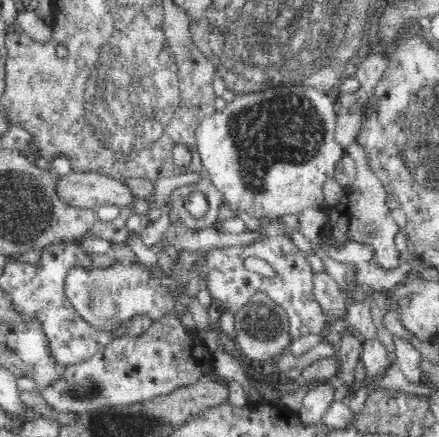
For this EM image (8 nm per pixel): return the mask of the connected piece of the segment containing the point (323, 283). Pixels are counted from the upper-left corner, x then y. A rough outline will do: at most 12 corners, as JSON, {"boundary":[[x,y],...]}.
{"boundary":[[312,272],[313,293],[330,320],[346,316],[348,304],[325,272]]}

